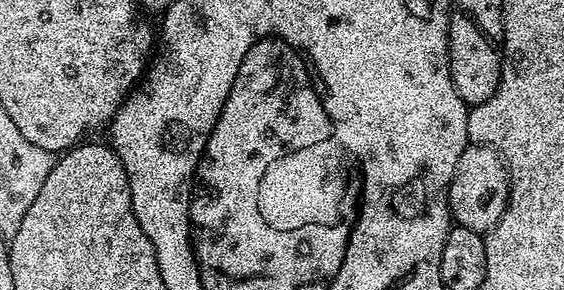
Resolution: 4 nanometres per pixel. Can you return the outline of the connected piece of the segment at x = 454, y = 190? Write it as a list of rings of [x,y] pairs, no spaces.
[[[467,145],[454,167],[449,186],[451,219],[462,228],[483,234],[494,228],[503,217],[510,200],[509,171],[497,149],[489,145]]]

